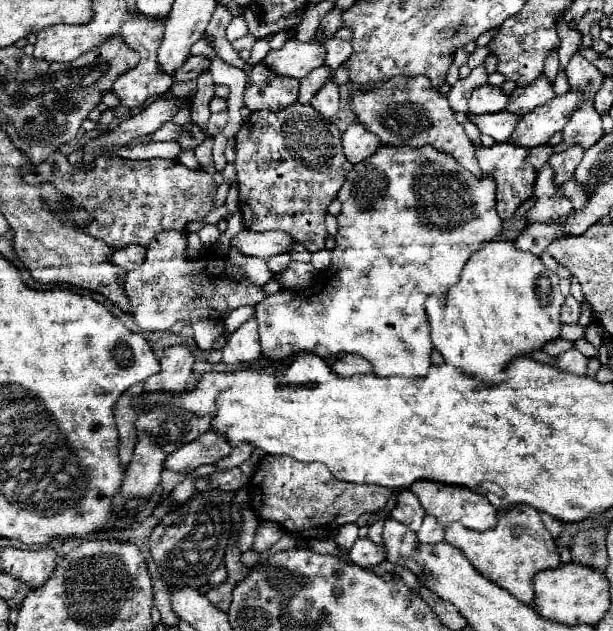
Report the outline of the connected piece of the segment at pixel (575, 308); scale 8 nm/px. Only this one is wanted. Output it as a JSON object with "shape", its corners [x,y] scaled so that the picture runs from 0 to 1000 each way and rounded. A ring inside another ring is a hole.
{"shape":[[[928,468],[928,471],[922,474],[918,490],[915,490],[915,506],[918,506],[918,512],[938,515],[938,512],[945,509],[945,496],[948,496],[948,483],[945,483],[945,477],[938,477],[938,471]]]}

